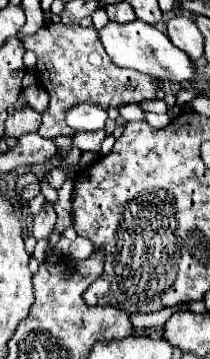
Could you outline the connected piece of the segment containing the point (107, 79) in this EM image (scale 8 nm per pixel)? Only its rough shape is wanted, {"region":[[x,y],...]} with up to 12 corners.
{"region":[[93,26],[23,38],[49,94],[39,134],[73,136],[65,112],[153,100],[159,80],[109,62]]}

